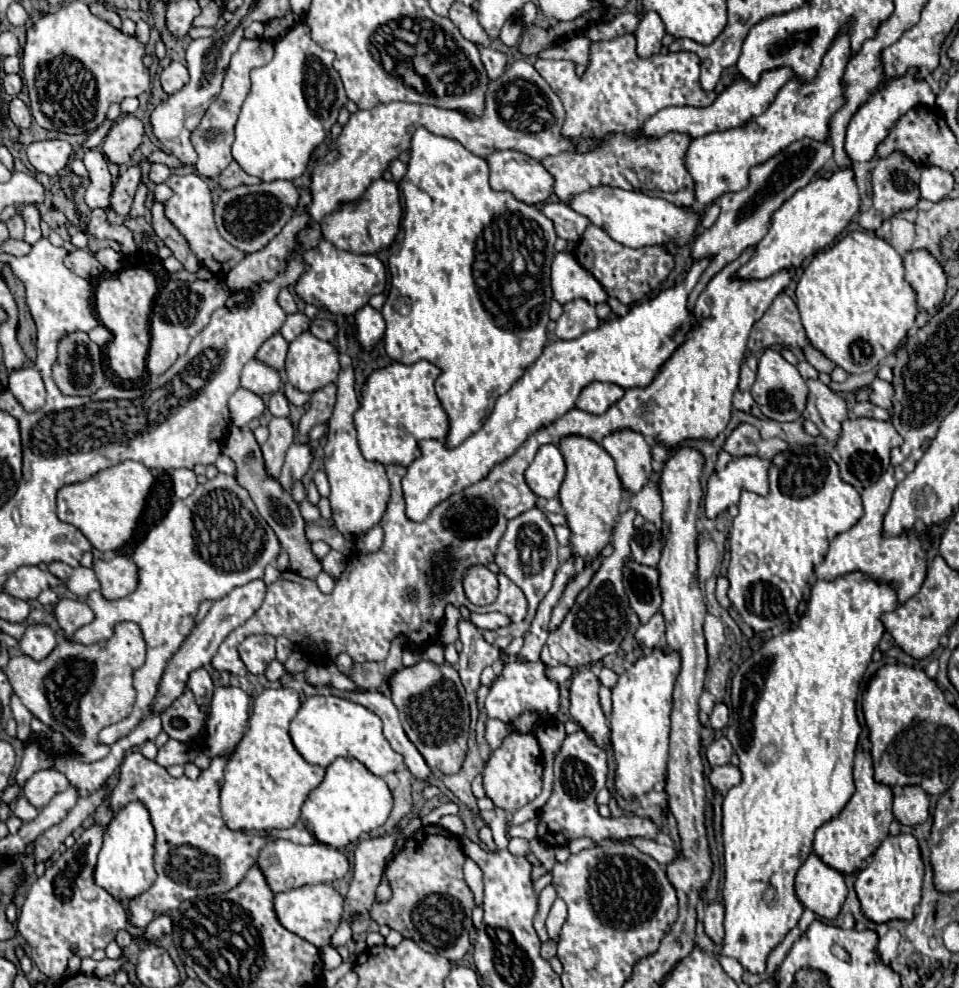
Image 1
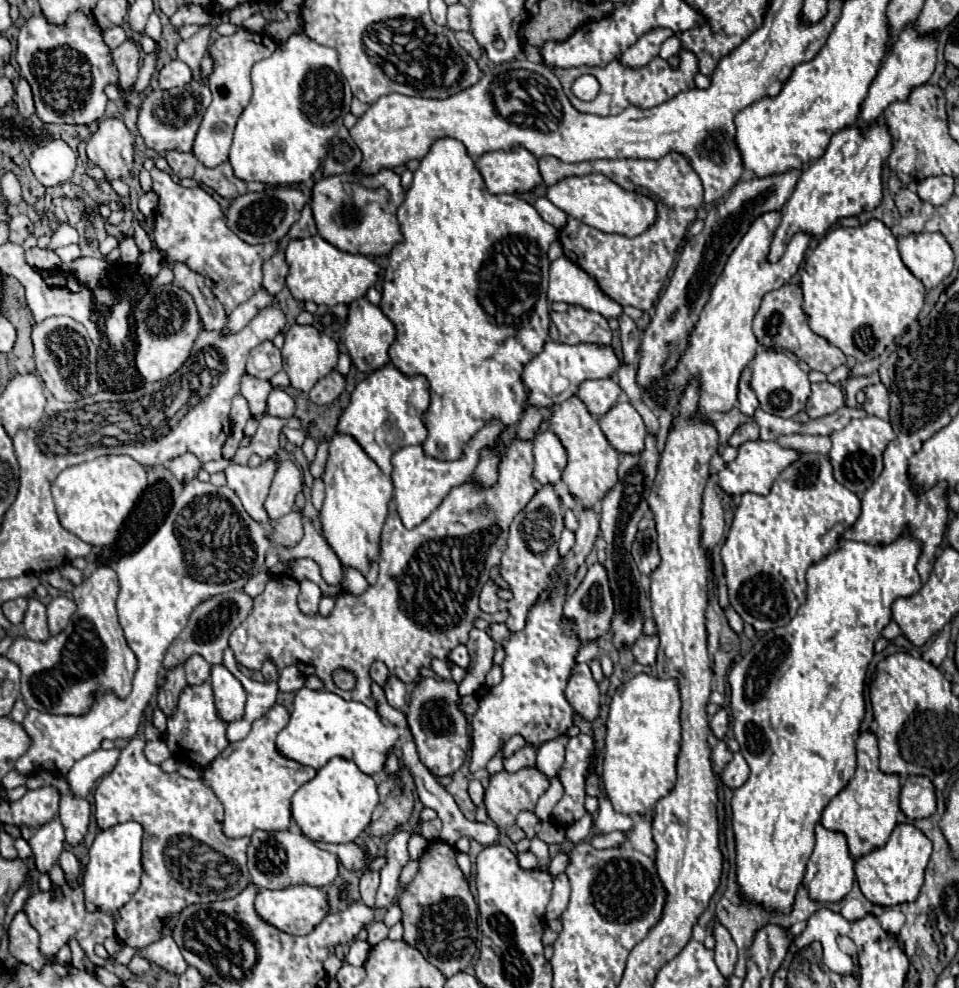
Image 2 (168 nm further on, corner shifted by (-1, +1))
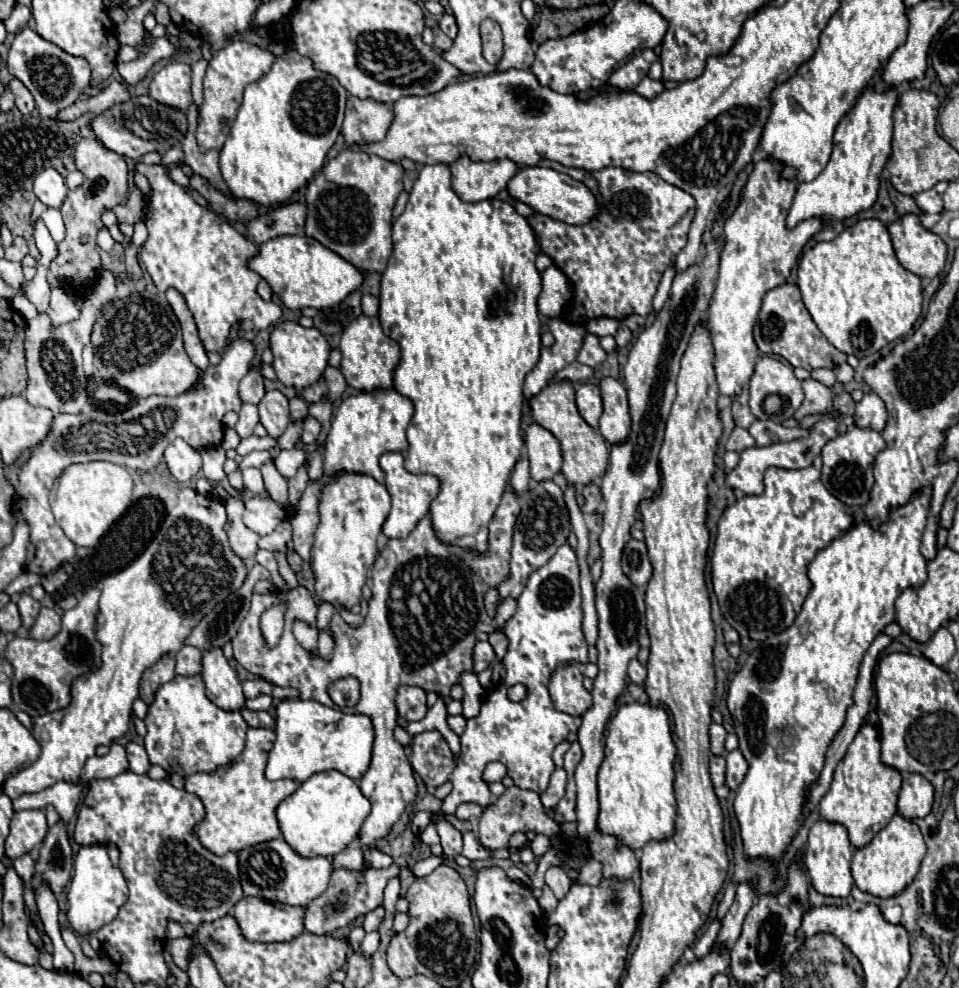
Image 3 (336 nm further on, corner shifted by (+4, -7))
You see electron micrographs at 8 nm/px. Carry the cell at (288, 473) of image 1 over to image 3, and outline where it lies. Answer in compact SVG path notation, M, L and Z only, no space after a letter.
M261 497L245 499L243 523L257 535L263 537L267 533L273 533L283 519L285 519L285 509L273 499L261 499Z

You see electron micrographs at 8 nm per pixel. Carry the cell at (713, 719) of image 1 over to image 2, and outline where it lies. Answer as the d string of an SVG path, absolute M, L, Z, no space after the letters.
M720 709L720 711L710 719L710 729L712 729L712 733L714 733L718 739L722 739L722 737L726 735L726 731L728 731L728 713L726 713L724 709Z

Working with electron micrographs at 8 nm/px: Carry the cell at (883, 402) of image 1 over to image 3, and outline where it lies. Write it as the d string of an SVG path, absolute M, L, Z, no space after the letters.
M867 393L857 403L857 409L855 409L855 425L857 427L875 429L875 431L883 431L885 423L887 423L885 403L875 393Z

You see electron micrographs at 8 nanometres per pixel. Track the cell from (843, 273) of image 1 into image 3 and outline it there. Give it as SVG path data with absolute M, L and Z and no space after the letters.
M859 219L857 223L841 231L833 241L815 243L809 251L805 251L797 269L797 285L801 289L807 311L811 313L815 325L827 337L827 341L845 355L855 355L857 359L867 357L883 349L891 341L907 335L921 315L921 279L897 261L891 235L885 223L881 223L879 219Z

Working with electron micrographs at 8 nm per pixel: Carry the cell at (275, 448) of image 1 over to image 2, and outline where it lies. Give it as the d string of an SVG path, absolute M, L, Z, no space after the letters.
M276 455L262 461L256 468L242 466L236 461L230 461L228 467L224 469L226 481L228 481L226 485L238 493L244 509L262 525L270 523L268 513L264 509L264 501L268 497L268 489L270 489L274 475L276 475L276 469L278 469Z

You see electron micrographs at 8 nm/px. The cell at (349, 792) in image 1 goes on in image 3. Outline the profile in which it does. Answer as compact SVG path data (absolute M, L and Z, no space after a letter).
M339 771L315 773L301 787L277 805L277 823L291 845L301 857L329 857L341 853L359 833L361 823L367 819L371 803L361 793L357 783Z

